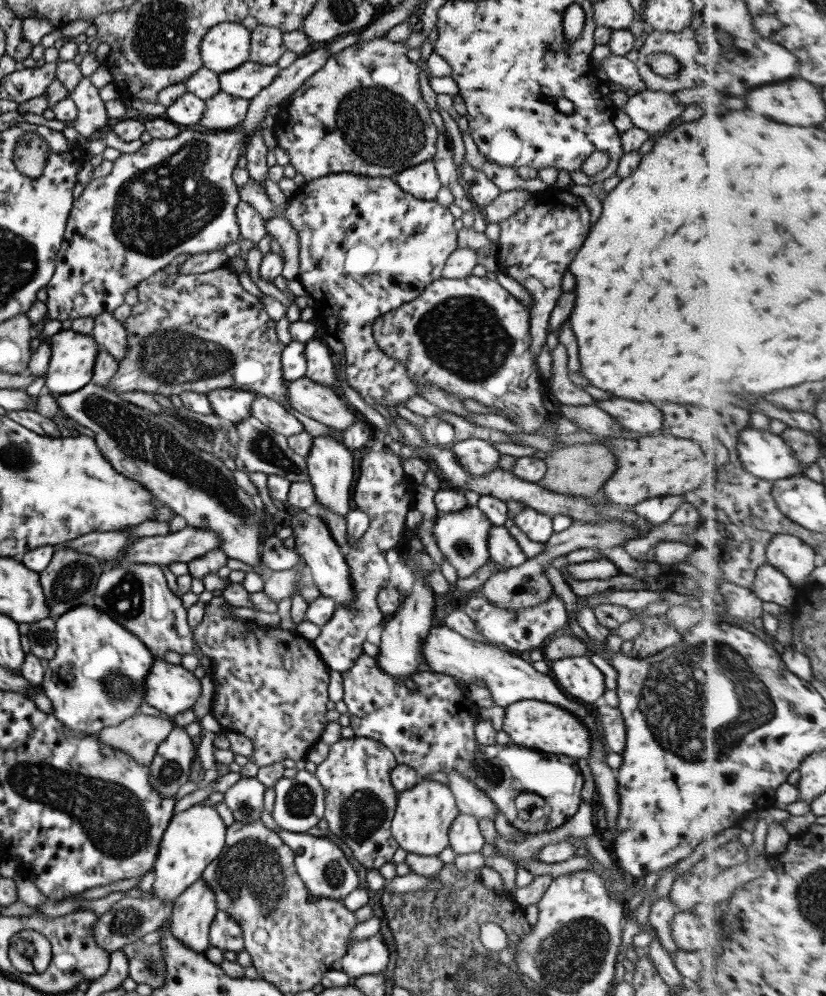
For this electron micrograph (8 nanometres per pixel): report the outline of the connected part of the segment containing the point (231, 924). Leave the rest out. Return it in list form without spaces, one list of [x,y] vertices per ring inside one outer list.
[[[218,910],[208,928],[209,944],[221,952],[241,952],[243,950],[243,933],[237,921],[229,914]]]

